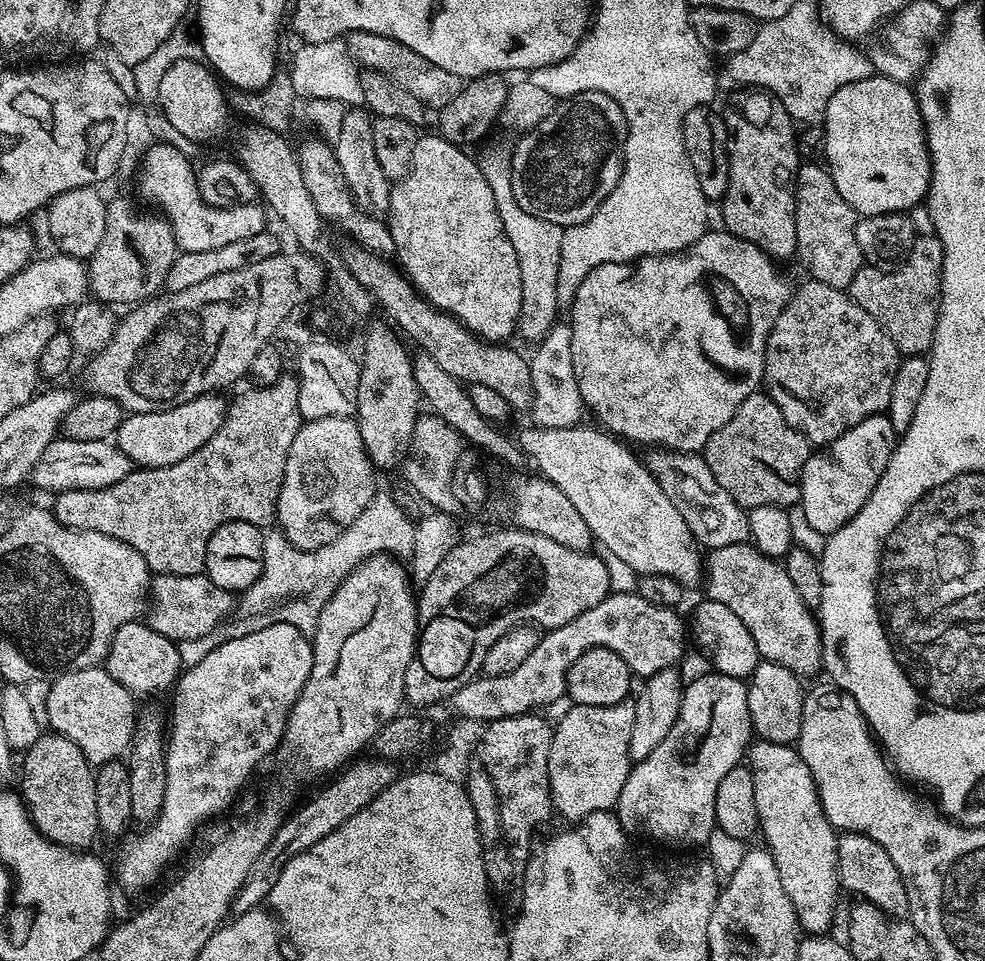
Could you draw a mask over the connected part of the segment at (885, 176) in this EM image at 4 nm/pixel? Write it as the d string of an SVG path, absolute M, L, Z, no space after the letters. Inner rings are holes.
M873 74L873 76L866 78L862 82L850 82L850 86L842 86L842 90L838 90L834 94L834 98L830 98L830 102L826 106L822 121L822 131L824 134L822 156L825 156L823 159L826 161L828 173L834 178L834 186L838 190L838 194L842 194L842 198L846 198L846 202L850 202L852 209L860 216L882 214L883 212L907 213L927 197L928 184L932 181L932 158L928 155L928 141L924 134L924 120L920 116L920 108L916 104L913 89L908 84L900 84L896 80Z

